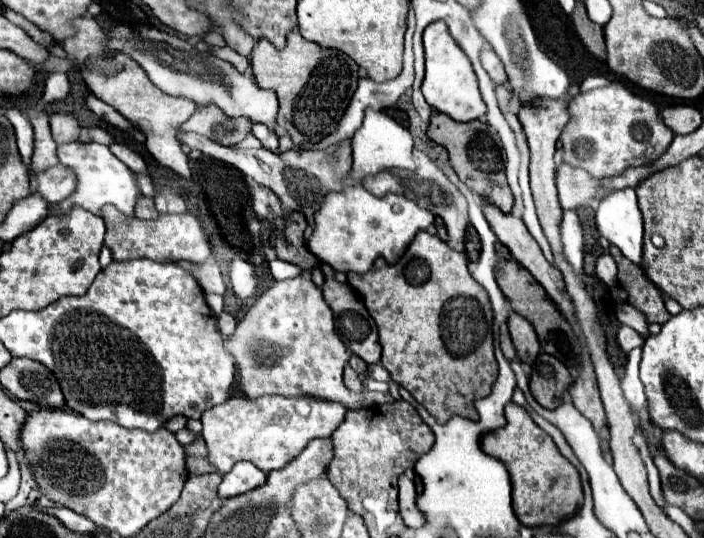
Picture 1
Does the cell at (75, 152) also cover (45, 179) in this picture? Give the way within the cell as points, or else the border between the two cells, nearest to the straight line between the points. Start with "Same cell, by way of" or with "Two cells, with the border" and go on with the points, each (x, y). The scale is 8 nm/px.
Two cells, with the border (50, 205), (68, 198), (77, 187), (75, 173), (60, 163)

